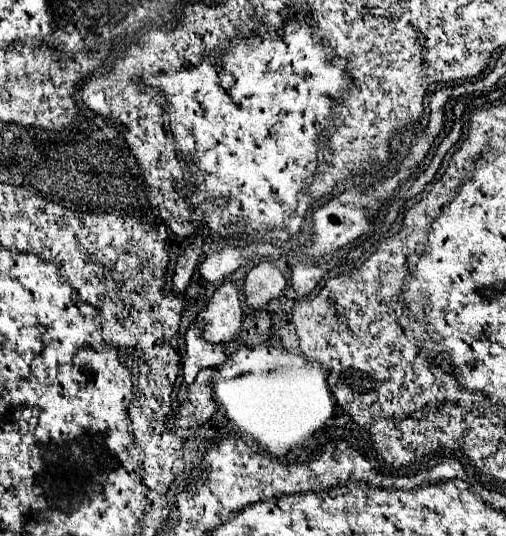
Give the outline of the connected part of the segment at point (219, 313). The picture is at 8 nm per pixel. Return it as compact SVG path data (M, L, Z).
M228 280L212 296L210 304L198 314L204 324L204 336L214 344L228 344L238 335L242 324L240 290L238 284Z

